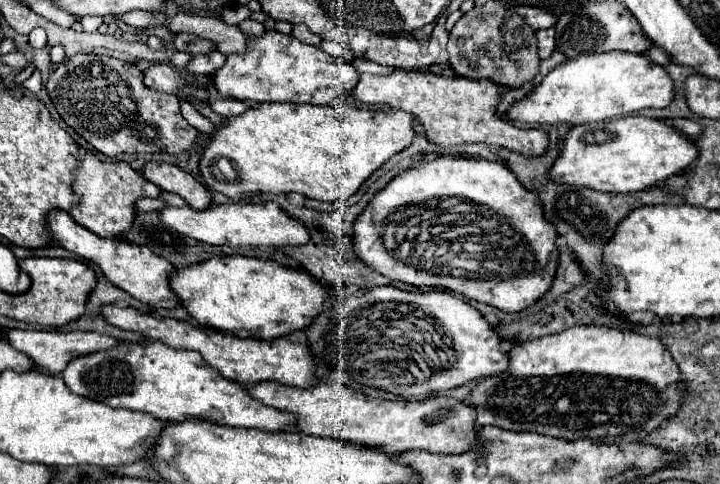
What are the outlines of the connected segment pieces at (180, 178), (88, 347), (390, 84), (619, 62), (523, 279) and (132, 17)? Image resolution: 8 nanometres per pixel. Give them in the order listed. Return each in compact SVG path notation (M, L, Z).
M150 161L144 167L144 177L158 185L162 191L176 193L188 201L192 209L208 209L212 205L212 195L206 185L198 183L192 173L180 169L178 165Z
M10 329L4 331L6 339L12 343L12 347L16 347L18 351L24 351L30 359L34 359L34 363L40 367L40 371L44 373L62 373L64 367L82 355L90 355L96 351L104 351L104 349L112 349L116 347L120 341L110 337L110 335L100 335L100 333L82 333L82 331L72 331L72 333L60 333L60 331L20 331L20 329Z
M396 69L392 75L360 75L360 81L354 89L354 99L360 103L376 103L376 105L388 105L392 111L408 111L412 113L426 129L428 141L450 149L452 145L464 145L464 143L486 143L492 147L504 147L514 153L520 153L524 157L542 155L548 147L548 133L540 129L518 129L510 119L502 119L498 113L498 103L502 99L502 91L496 83L488 81L474 81L466 77L442 77L434 73L422 73L422 71L404 71Z
M614 51L604 55L578 55L558 65L544 81L532 91L530 97L514 103L510 119L532 125L558 125L558 123L594 123L612 117L638 113L646 107L668 107L674 99L674 81L668 71L650 61L648 55Z
M444 155L400 173L374 195L354 223L354 251L368 267L390 279L424 289L440 287L500 311L518 313L532 307L550 289L556 275L558 231L542 213L540 199L524 189L502 163Z
M130 11L124 15L124 21L138 29L148 29L164 25L167 14L164 12L148 13L148 11Z

